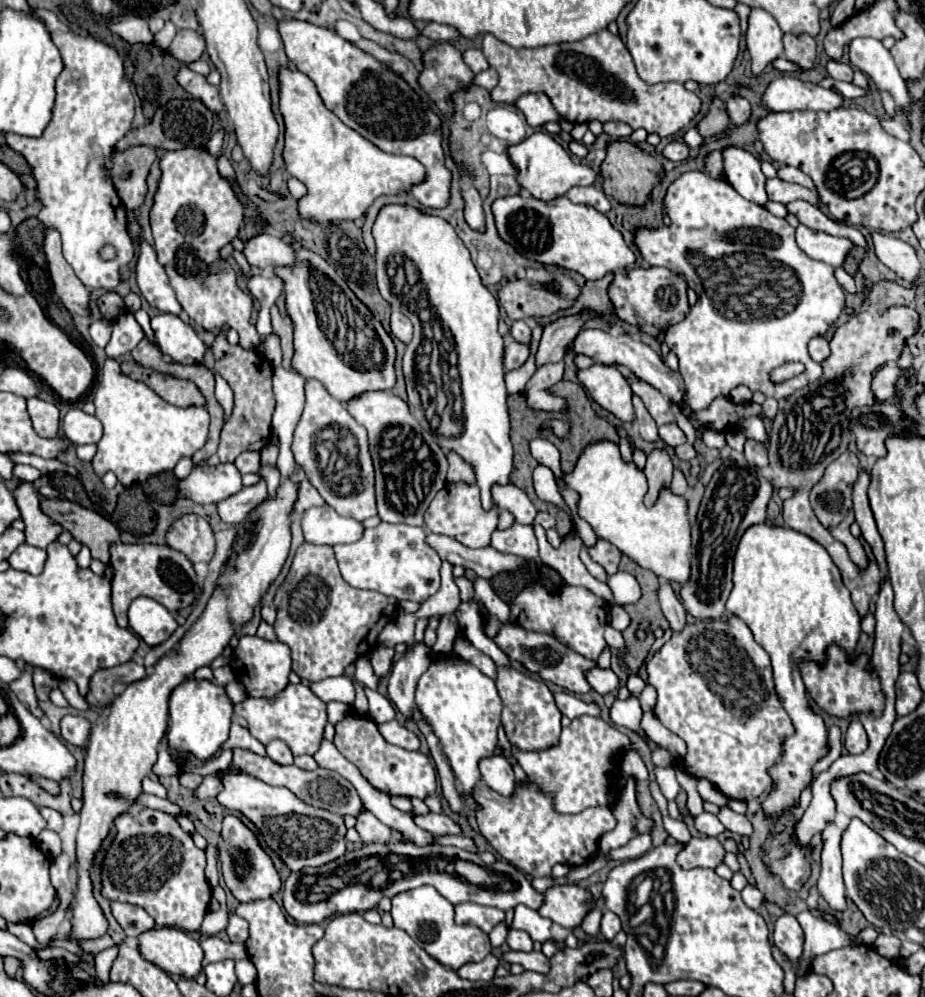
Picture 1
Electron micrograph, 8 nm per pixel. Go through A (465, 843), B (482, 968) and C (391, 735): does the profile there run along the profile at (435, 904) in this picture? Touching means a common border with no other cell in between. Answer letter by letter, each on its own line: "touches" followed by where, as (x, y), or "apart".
A: apart
B: touches (473, 962)
C: apart

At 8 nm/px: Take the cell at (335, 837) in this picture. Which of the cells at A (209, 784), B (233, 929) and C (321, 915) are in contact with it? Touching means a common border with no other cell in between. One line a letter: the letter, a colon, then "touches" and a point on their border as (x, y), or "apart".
A: touches (222, 784)
B: apart
C: touches (321, 865)

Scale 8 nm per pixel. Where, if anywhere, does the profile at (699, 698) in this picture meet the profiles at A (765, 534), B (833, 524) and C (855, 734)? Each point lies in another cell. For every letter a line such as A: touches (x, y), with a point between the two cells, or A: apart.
A: touches (775, 692)
B: apart
C: apart

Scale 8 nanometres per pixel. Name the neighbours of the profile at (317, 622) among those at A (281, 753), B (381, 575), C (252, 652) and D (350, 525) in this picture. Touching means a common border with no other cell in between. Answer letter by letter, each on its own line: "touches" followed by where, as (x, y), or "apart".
A: apart
B: touches (356, 586)
C: touches (289, 650)
D: touches (318, 544)

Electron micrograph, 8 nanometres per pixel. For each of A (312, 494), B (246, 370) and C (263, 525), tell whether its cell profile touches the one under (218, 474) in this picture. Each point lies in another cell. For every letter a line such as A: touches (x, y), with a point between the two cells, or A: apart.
A: apart
B: touches (219, 463)
C: apart

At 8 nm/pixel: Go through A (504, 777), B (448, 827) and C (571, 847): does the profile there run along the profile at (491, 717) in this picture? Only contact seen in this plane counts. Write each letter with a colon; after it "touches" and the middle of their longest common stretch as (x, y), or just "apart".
A: touches (479, 763)
B: apart
C: touches (474, 798)

